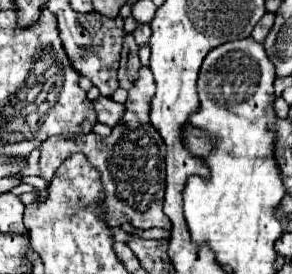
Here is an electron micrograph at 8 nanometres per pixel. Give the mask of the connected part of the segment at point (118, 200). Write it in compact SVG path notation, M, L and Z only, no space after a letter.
M142 65L138 71L136 83L128 89L128 99L124 103L126 111L122 115L122 121L112 127L112 133L108 137L100 137L94 133L80 135L74 139L64 137L52 137L40 145L40 173L46 183L50 183L56 169L72 155L82 153L92 167L98 167L102 175L102 187L104 187L104 221L108 225L120 227L122 223L132 223L138 229L152 229L160 227L170 231L172 223L162 211L164 203L164 157L166 147L158 131L154 131L148 111L150 111L150 99L154 95L154 77L150 67Z

